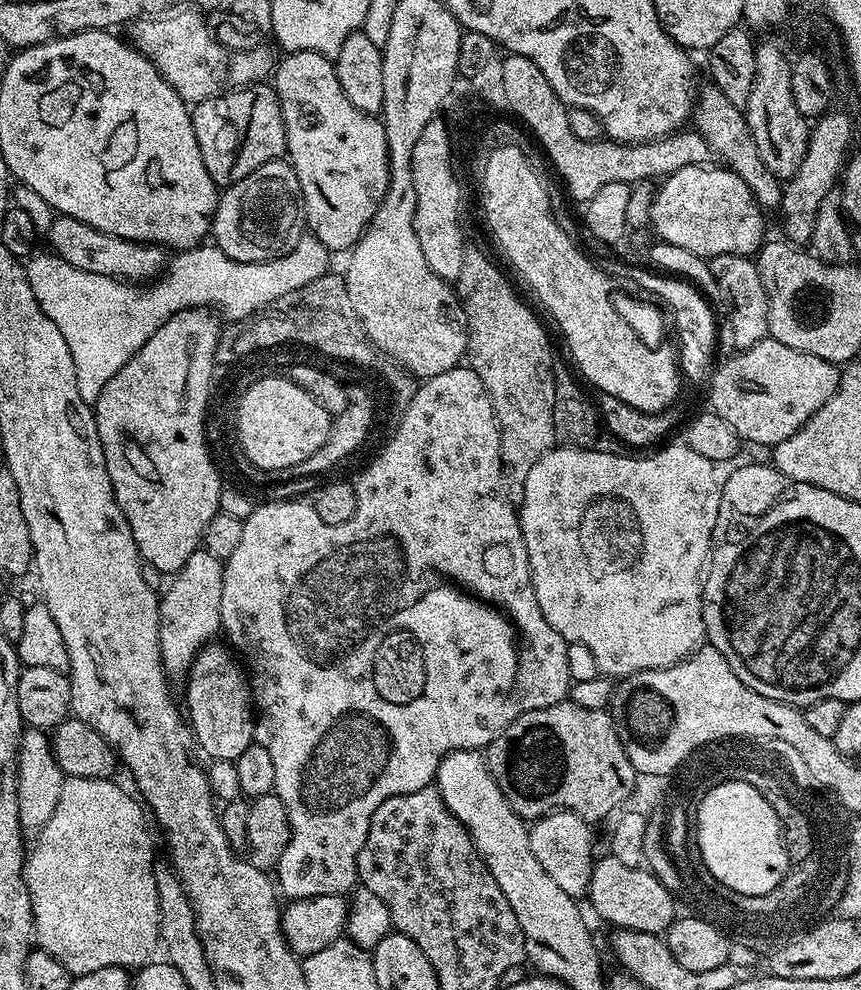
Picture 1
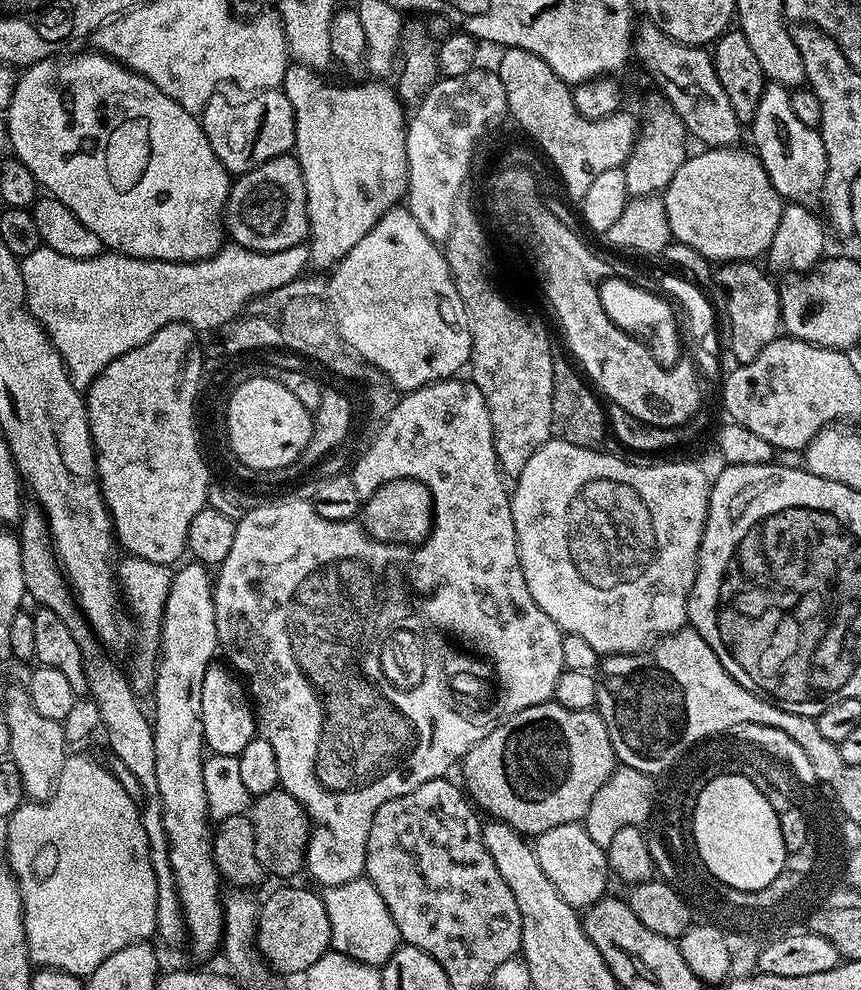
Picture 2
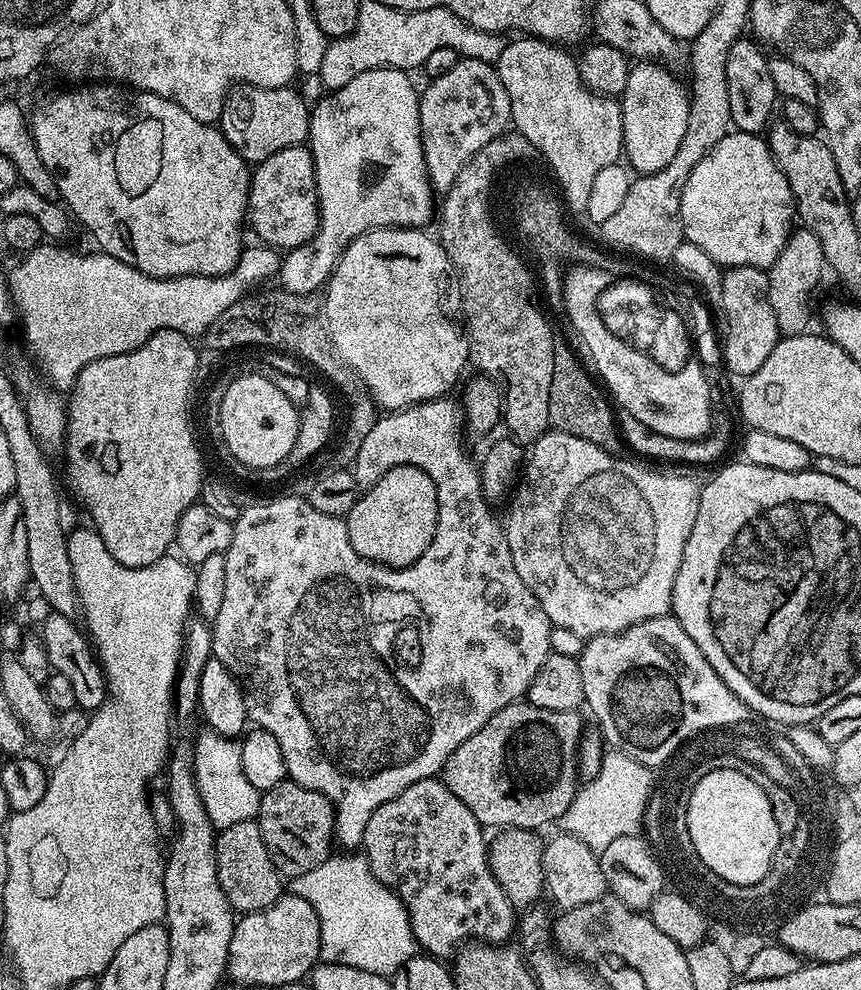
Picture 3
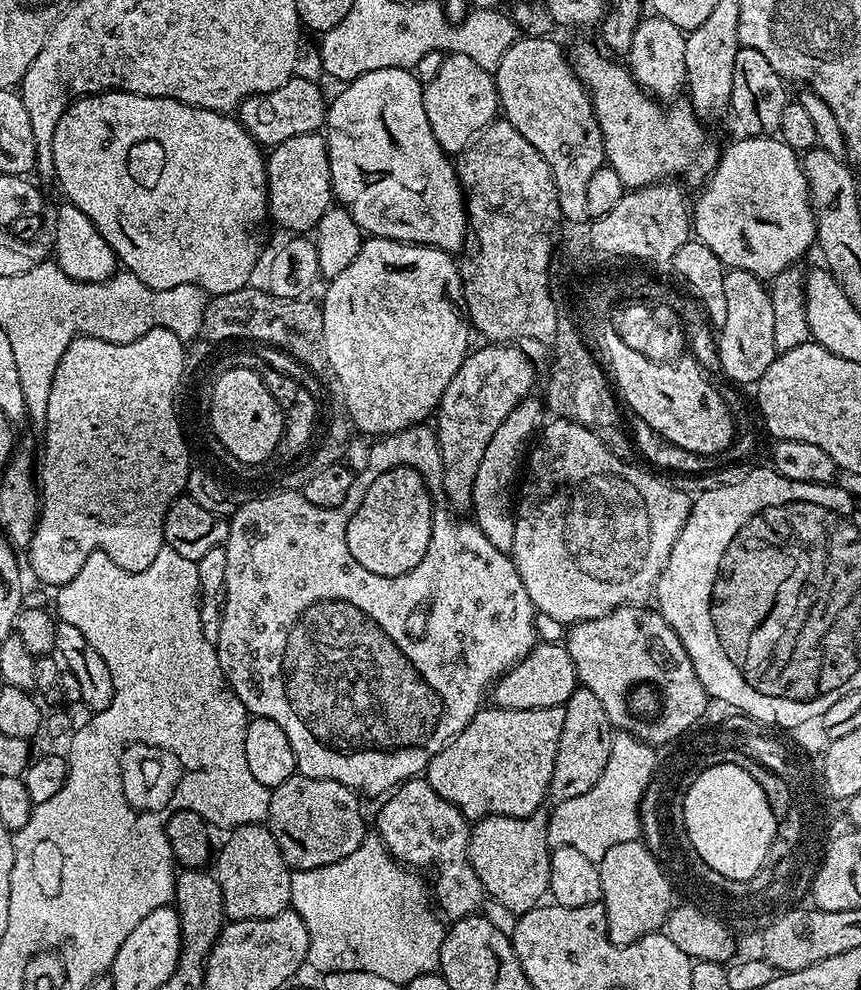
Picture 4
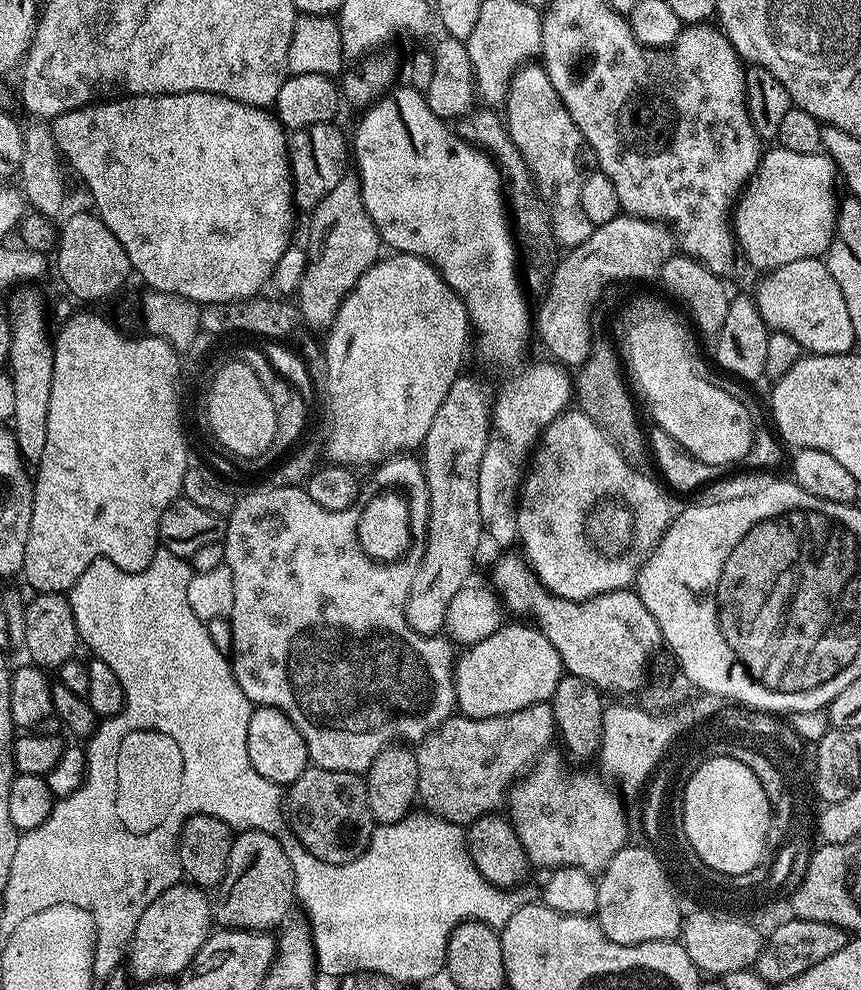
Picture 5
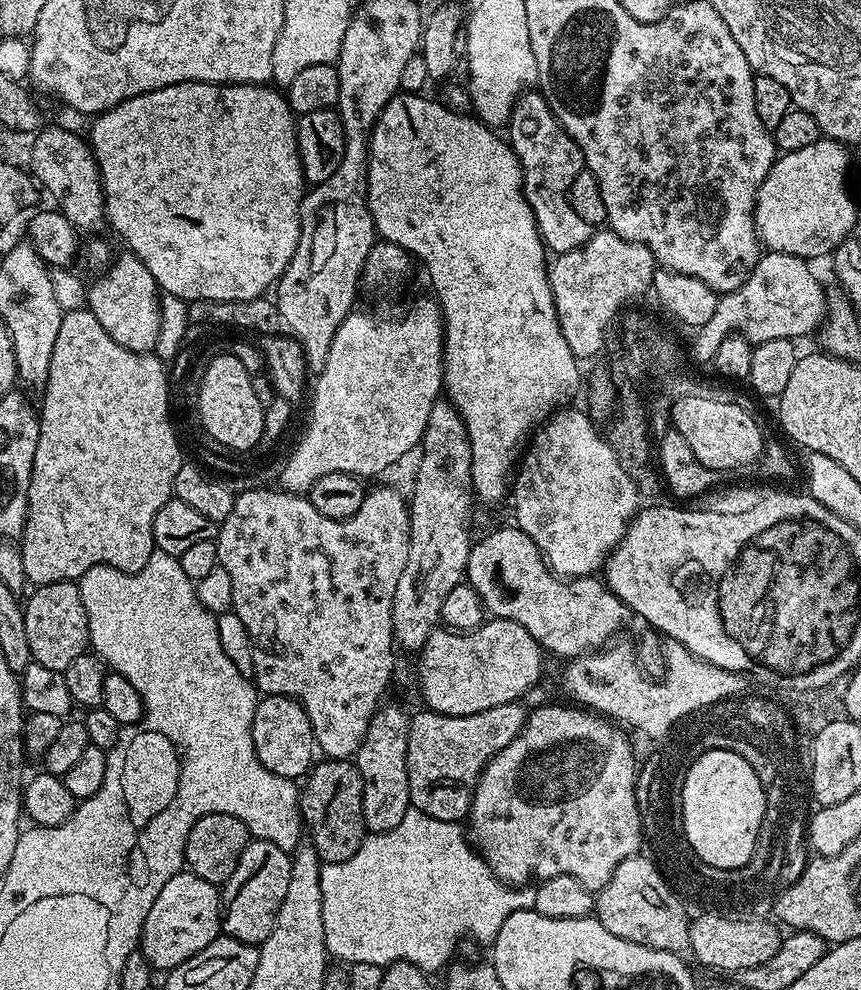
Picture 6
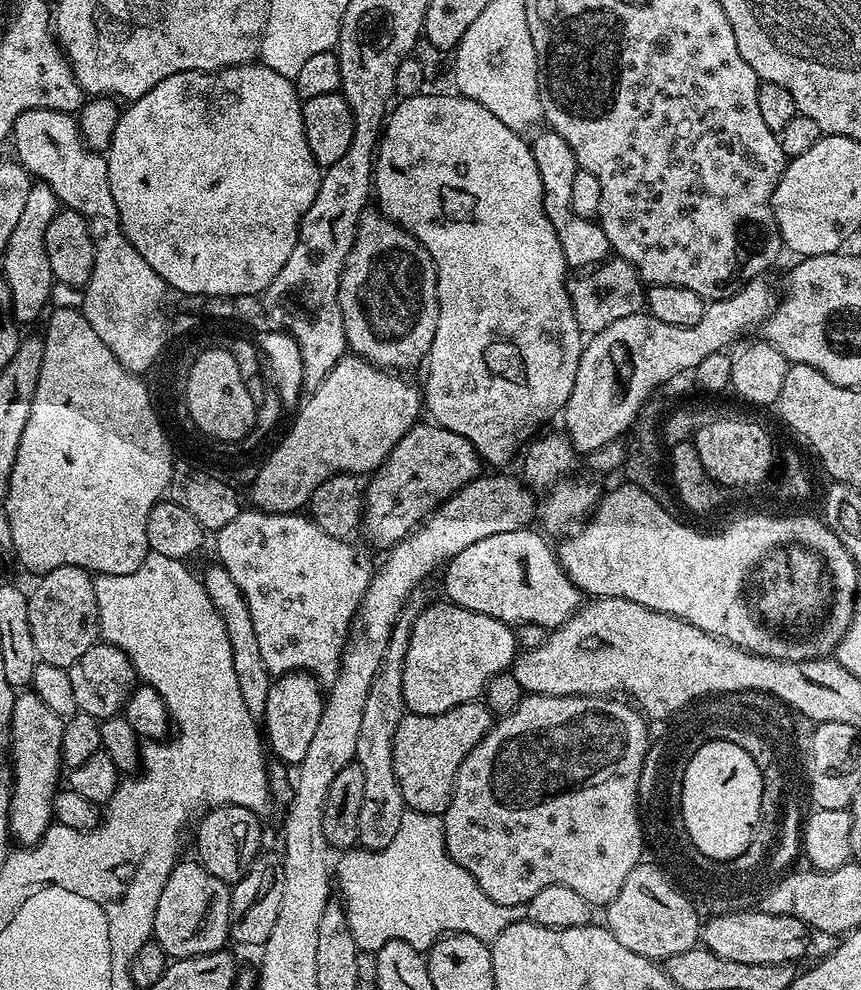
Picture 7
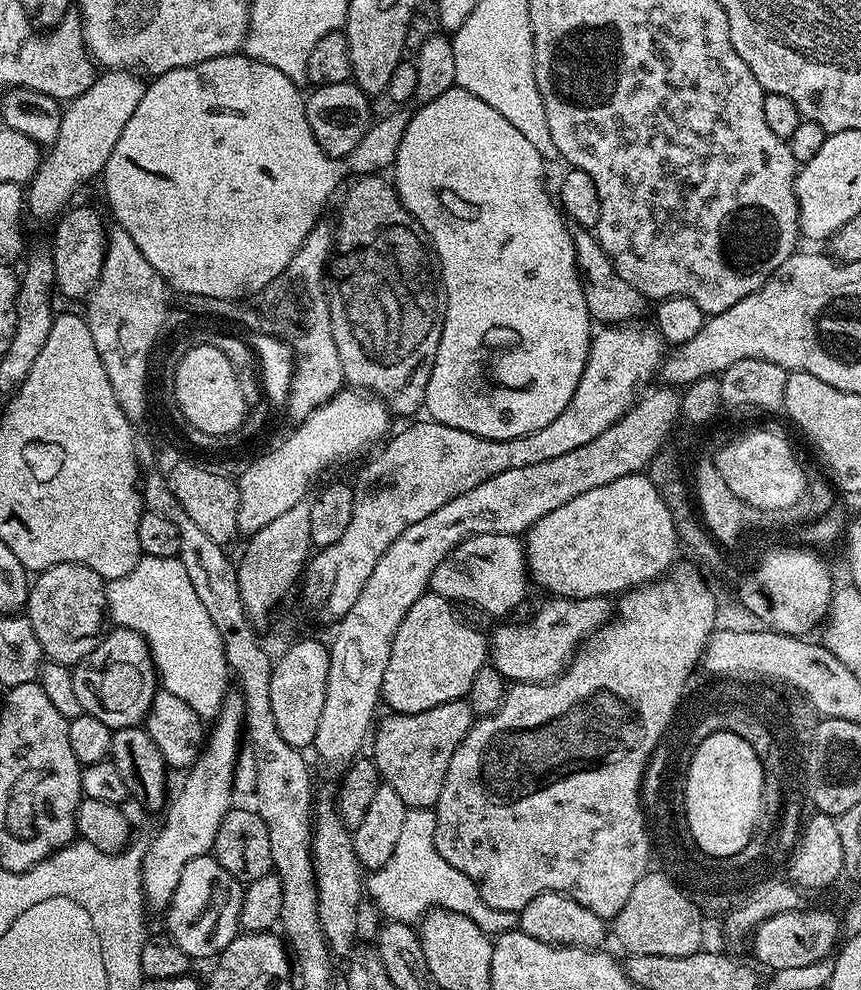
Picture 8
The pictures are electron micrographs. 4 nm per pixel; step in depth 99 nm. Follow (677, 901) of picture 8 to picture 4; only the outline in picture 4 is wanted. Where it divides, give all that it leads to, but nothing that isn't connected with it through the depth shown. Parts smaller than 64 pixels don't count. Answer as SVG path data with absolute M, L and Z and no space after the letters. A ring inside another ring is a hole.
M639 839L622 842L612 846L598 863L600 870L600 898L608 919L608 937L618 946L633 944L652 932L659 932L665 927L668 913L674 907L674 885L665 868L656 861L648 845Z

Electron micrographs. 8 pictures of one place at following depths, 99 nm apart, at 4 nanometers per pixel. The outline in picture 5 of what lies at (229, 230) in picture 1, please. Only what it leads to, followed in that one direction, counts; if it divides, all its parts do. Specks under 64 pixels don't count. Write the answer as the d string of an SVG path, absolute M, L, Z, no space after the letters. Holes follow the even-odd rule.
M335 123L297 128L288 141L288 166L292 171L292 198L297 209L311 210L338 186L350 164L350 144Z

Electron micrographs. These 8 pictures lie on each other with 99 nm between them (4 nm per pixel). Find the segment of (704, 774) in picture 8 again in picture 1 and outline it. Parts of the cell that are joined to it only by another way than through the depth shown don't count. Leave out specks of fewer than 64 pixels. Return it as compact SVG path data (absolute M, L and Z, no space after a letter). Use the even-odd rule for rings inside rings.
M722 781L714 785L708 793L701 795L696 806L694 831L703 867L730 890L742 895L764 895L783 882L790 857L788 858L789 849L784 843L778 814L771 808L767 798L746 781Z

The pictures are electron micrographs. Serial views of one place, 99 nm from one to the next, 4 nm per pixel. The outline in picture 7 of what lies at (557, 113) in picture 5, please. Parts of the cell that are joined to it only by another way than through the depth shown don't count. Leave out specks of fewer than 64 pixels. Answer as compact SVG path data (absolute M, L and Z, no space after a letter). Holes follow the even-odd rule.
M551 130L543 131L537 131L530 143L534 166L538 166L538 178L542 178L542 206L546 210L546 218L550 218L554 234L558 234L558 246L562 246L562 258L569 269L591 270L609 259L612 252L610 238L606 238L606 230L602 230L596 220L578 218L578 214L574 214L574 174L578 167L574 150L566 146L566 138Z

